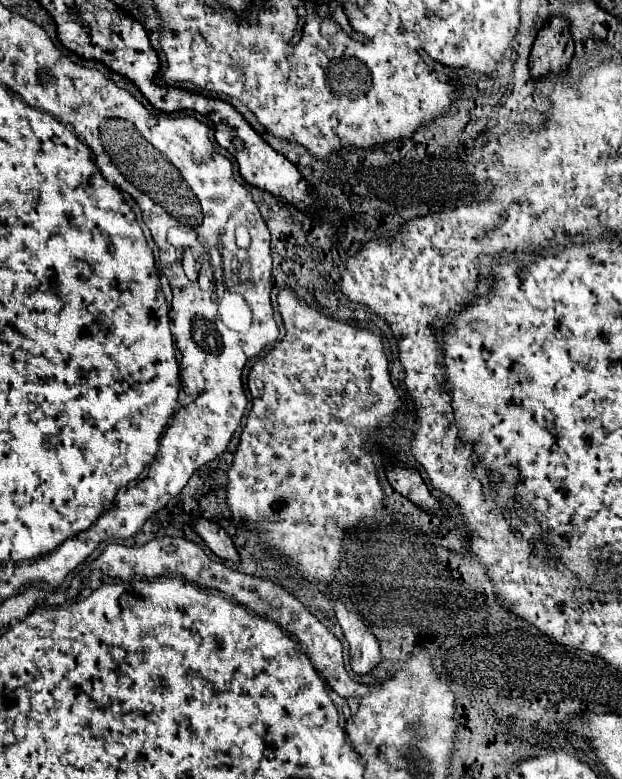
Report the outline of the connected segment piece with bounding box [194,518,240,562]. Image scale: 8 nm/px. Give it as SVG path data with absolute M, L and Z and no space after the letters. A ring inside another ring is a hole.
M198 518L194 520L194 530L202 536L202 540L206 542L206 546L222 560L230 560L230 562L238 562L240 556L230 540L230 536L224 532L224 528L220 528L216 522Z

